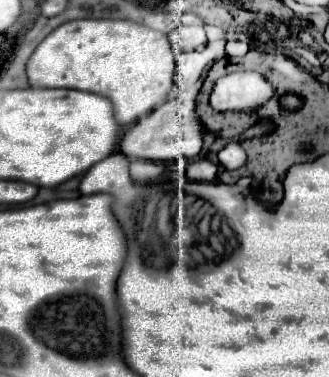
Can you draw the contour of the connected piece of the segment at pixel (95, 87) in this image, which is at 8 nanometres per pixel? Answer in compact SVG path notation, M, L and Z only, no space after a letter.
M73 20L55 28L35 48L27 62L27 76L33 88L75 88L101 94L113 102L117 122L127 126L153 112L169 96L175 84L175 52L165 34L131 20Z

